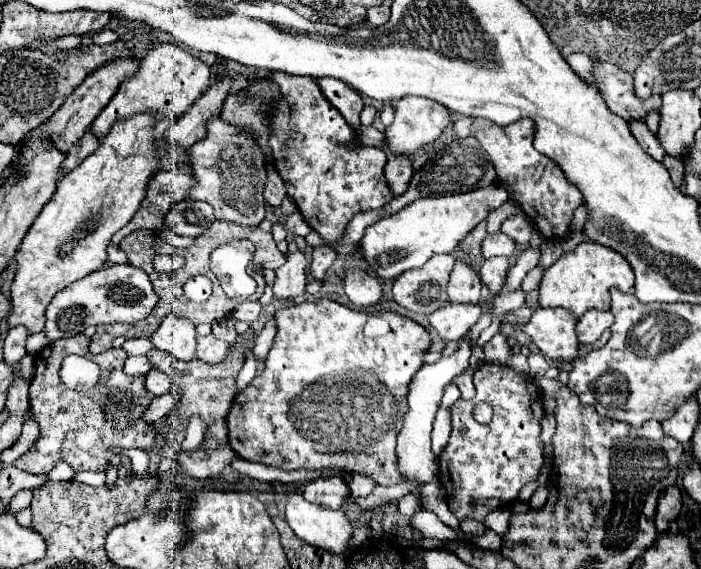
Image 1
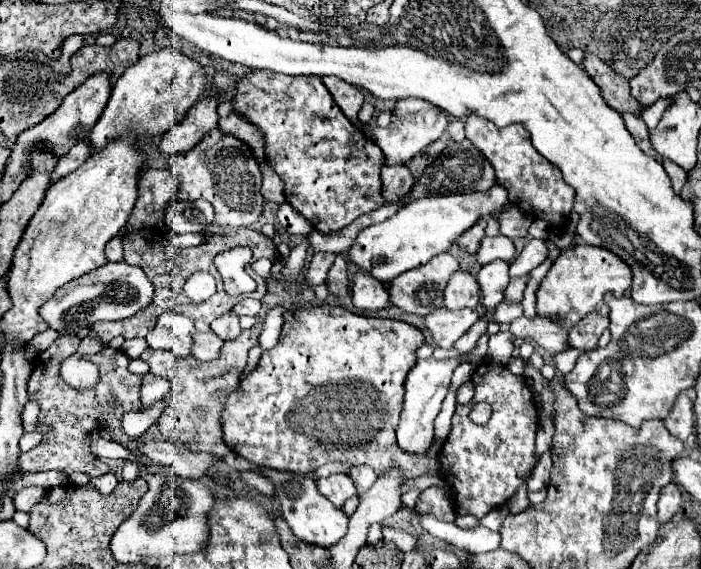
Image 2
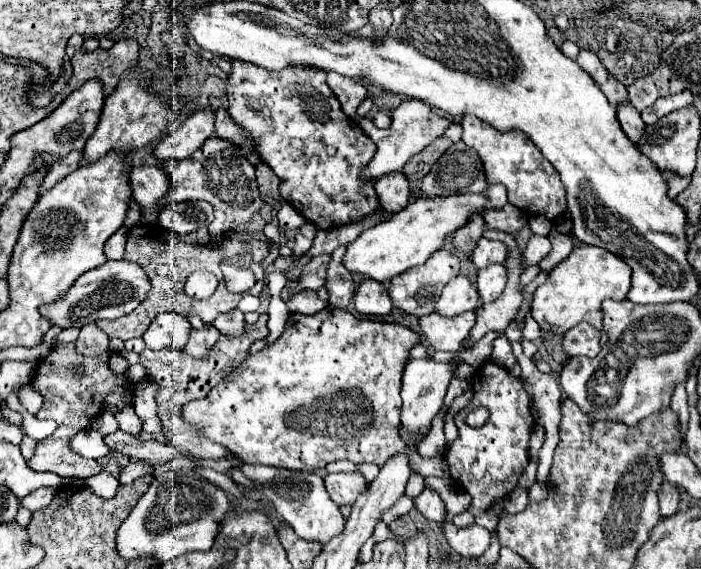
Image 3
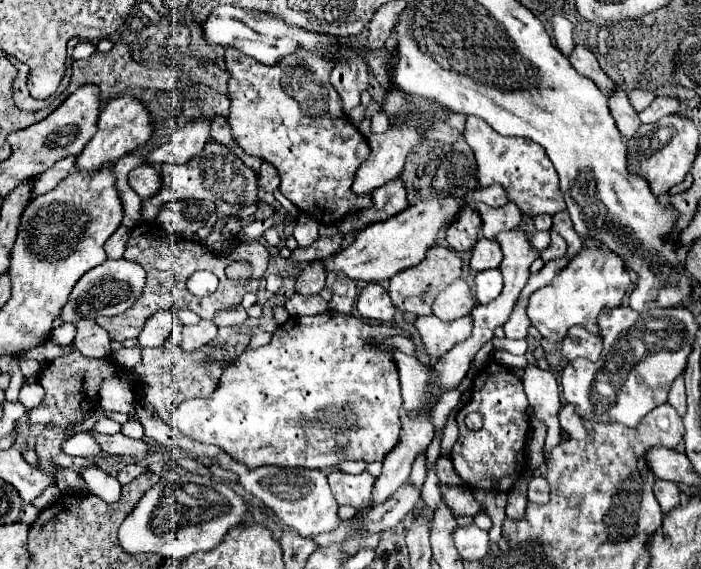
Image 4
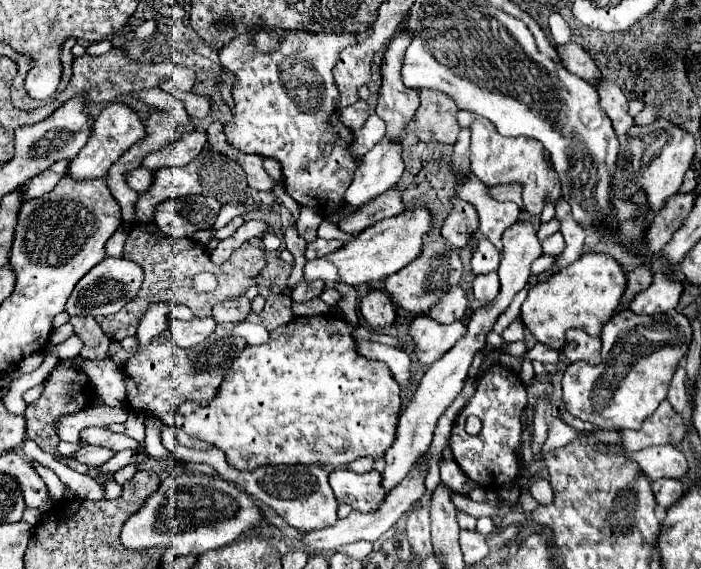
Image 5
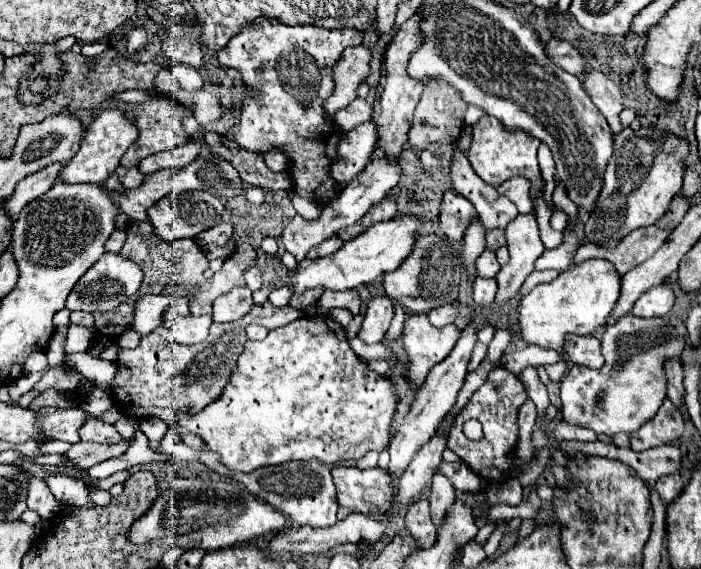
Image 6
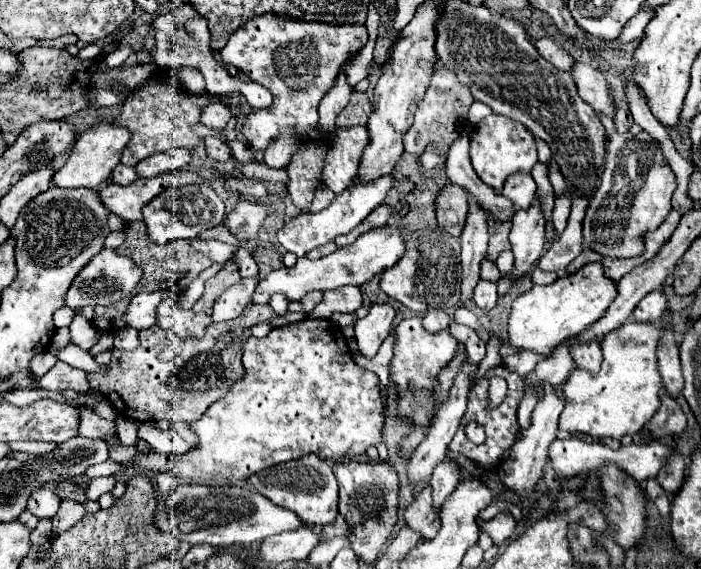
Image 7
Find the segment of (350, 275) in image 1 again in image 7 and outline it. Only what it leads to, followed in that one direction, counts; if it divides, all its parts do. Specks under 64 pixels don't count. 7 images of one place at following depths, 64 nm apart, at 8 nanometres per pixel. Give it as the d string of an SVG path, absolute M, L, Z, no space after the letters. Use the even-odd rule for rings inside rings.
M372 304L368 316L356 322L358 350L366 358L374 358L382 342L388 338L394 320L394 308L390 304Z

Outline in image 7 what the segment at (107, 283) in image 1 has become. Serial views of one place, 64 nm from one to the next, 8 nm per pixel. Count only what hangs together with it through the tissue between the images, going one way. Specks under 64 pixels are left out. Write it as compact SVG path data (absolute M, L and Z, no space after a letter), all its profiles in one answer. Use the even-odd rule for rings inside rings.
M102 248L88 262L88 266L84 266L84 270L80 270L78 276L74 278L72 286L66 292L66 306L76 310L76 308L84 308L84 306L108 306L108 304L114 304L114 302L130 296L140 278L142 278L142 270L130 258L120 256L110 248Z

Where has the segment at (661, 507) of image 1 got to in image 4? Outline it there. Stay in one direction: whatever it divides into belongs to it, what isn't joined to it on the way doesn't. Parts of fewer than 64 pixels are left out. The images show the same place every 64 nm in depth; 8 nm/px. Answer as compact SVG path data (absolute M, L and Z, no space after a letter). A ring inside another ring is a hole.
M656 480L654 482L654 496L656 496L656 500L658 500L664 514L680 504L680 488L678 488L678 484L668 482L668 480Z

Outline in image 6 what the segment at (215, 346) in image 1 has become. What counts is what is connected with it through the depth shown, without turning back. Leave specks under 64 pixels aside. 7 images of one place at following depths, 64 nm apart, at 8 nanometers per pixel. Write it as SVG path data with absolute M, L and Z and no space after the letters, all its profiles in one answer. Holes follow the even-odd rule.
M168 304L164 310L162 326L166 326L172 332L174 340L184 346L202 342L208 336L210 324L212 324L210 316L194 316L194 314L180 316L178 312L174 312L172 304Z

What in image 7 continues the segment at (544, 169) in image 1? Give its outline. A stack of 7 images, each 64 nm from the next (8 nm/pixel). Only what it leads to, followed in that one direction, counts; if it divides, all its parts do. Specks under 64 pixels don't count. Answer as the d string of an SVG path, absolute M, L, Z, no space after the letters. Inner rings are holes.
M490 114L482 122L478 122L476 130L472 132L470 142L470 160L484 184L488 184L494 192L502 190L504 180L514 172L530 172L532 166L538 162L536 154L536 140L530 130L526 130L520 122L504 118L500 114Z

